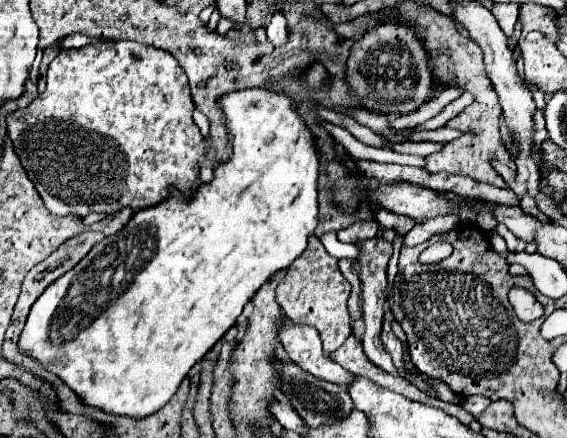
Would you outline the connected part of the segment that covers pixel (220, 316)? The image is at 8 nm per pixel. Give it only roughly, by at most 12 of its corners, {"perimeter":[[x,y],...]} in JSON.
{"perimeter":[[286,95],[32,305],[18,351],[154,415],[318,225]]}

